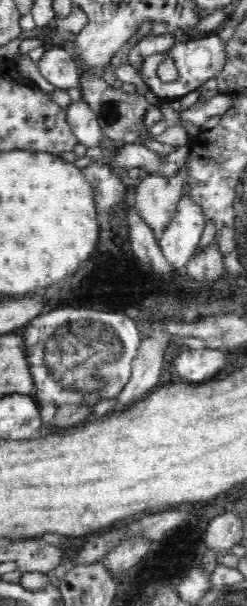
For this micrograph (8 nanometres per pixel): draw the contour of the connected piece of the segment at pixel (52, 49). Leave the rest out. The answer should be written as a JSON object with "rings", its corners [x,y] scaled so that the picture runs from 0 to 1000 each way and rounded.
{"rings":[[[198,74],[150,109],[178,130],[227,142],[227,147],[275,150],[320,142],[320,112],[251,76]]]}

